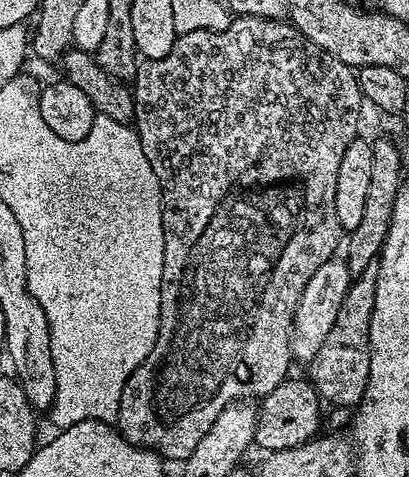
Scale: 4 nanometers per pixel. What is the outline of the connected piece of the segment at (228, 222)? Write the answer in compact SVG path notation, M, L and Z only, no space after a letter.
M249 16L235 17L227 30L197 30L179 34L168 56L152 58L139 65L138 72L132 79L132 89L132 126L138 131L144 156L148 156L148 164L152 164L152 172L156 172L156 180L162 189L164 268L160 284L160 324L156 344L152 344L152 352L148 352L146 359L135 368L124 384L118 405L116 429L136 447L153 451L166 460L185 460L192 456L192 452L196 452L196 444L204 440L208 428L212 428L220 412L224 412L227 406L239 400L266 398L268 392L285 382L291 373L290 350L234 350L234 346L242 346L242 338L246 338L246 342L250 342L250 338L258 338L258 334L250 334L250 326L258 326L258 298L266 298L266 294L262 294L262 286L270 282L270 270L266 270L266 266L274 262L270 254L278 254L278 250L298 250L298 258L306 254L306 278L312 280L316 268L339 253L344 231L340 220L336 220L336 175L340 172L340 160L348 149L348 144L359 137L358 117L362 114L364 99L355 71L336 60L336 56L324 52L324 48L312 44L312 40L295 30L289 21Z

